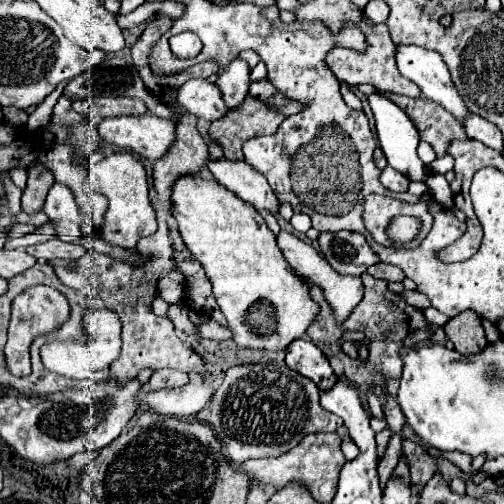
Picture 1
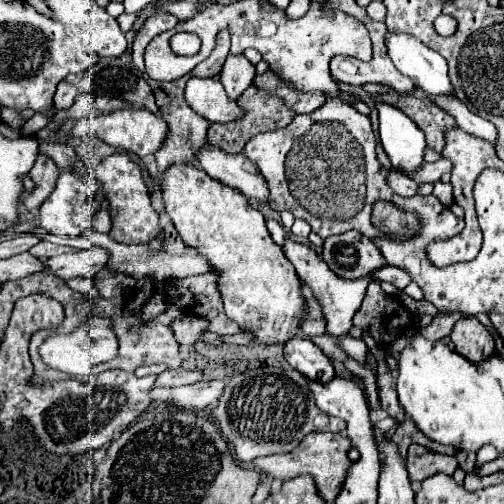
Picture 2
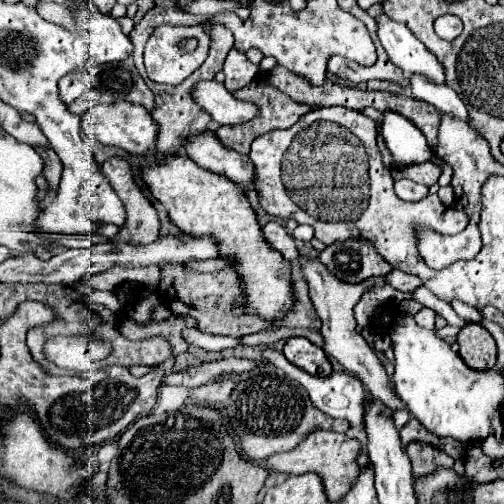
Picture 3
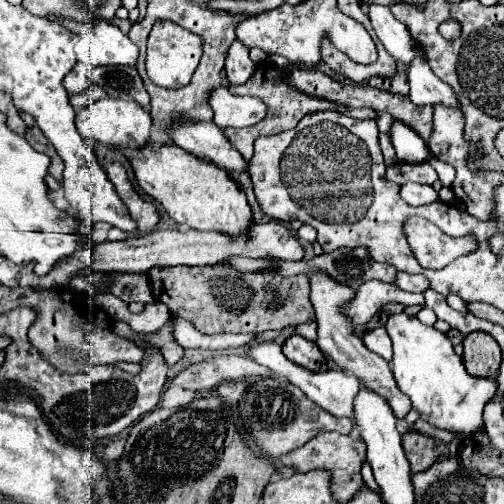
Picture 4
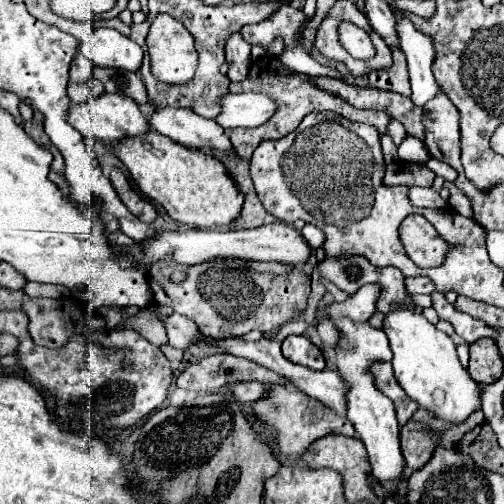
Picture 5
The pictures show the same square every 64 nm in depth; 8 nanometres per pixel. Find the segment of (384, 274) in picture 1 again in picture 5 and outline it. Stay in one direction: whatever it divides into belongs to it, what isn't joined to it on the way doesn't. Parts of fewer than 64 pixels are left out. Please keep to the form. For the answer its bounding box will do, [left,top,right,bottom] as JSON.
[406,276,436,294]

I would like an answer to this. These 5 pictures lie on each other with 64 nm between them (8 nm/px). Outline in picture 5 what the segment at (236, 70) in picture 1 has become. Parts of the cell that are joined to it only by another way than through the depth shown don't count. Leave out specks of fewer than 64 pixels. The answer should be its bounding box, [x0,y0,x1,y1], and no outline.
[226,32,250,82]

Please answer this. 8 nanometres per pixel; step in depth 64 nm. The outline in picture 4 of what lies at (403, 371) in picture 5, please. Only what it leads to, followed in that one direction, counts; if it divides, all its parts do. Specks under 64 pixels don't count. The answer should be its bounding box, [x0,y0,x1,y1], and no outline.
[386,312,496,436]

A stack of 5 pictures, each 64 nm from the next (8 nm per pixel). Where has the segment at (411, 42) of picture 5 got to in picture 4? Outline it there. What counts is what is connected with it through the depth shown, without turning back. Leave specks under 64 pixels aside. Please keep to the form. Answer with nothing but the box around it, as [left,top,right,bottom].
[408,40,460,108]

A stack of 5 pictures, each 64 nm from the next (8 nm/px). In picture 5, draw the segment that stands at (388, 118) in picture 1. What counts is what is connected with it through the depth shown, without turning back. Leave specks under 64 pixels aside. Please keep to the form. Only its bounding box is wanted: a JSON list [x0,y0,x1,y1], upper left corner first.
[398,136,430,164]

